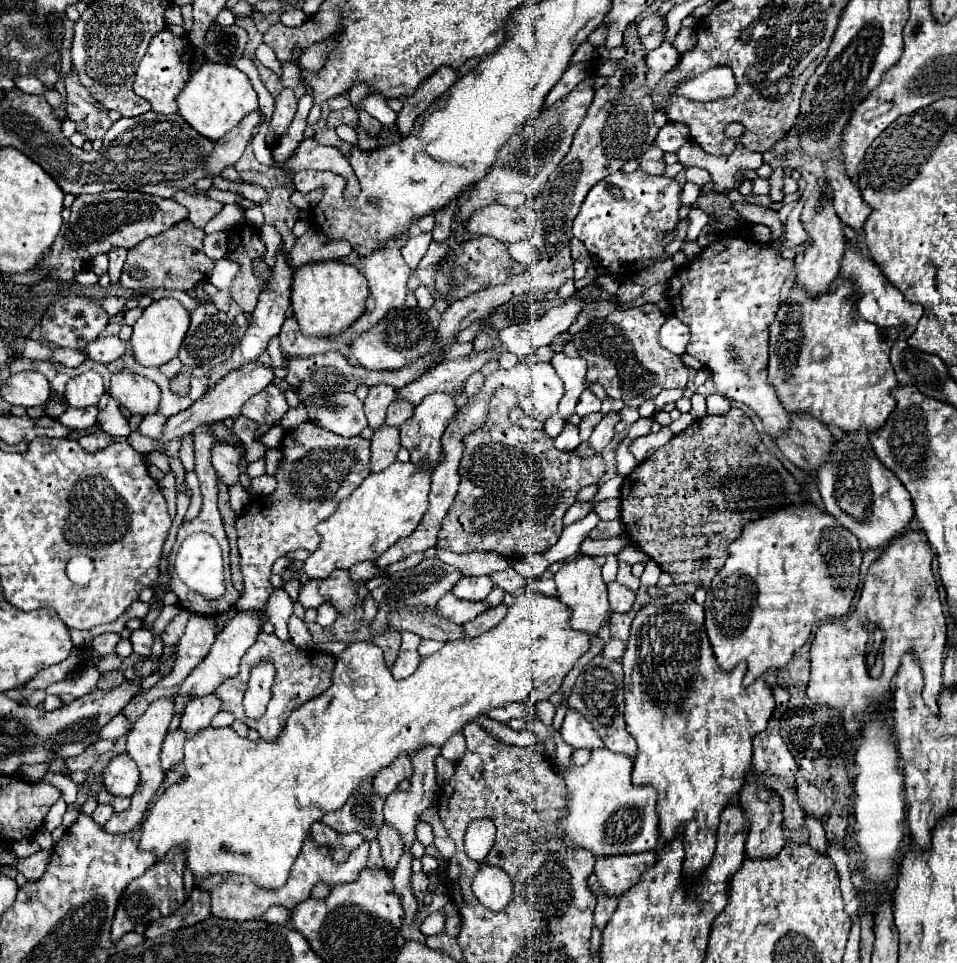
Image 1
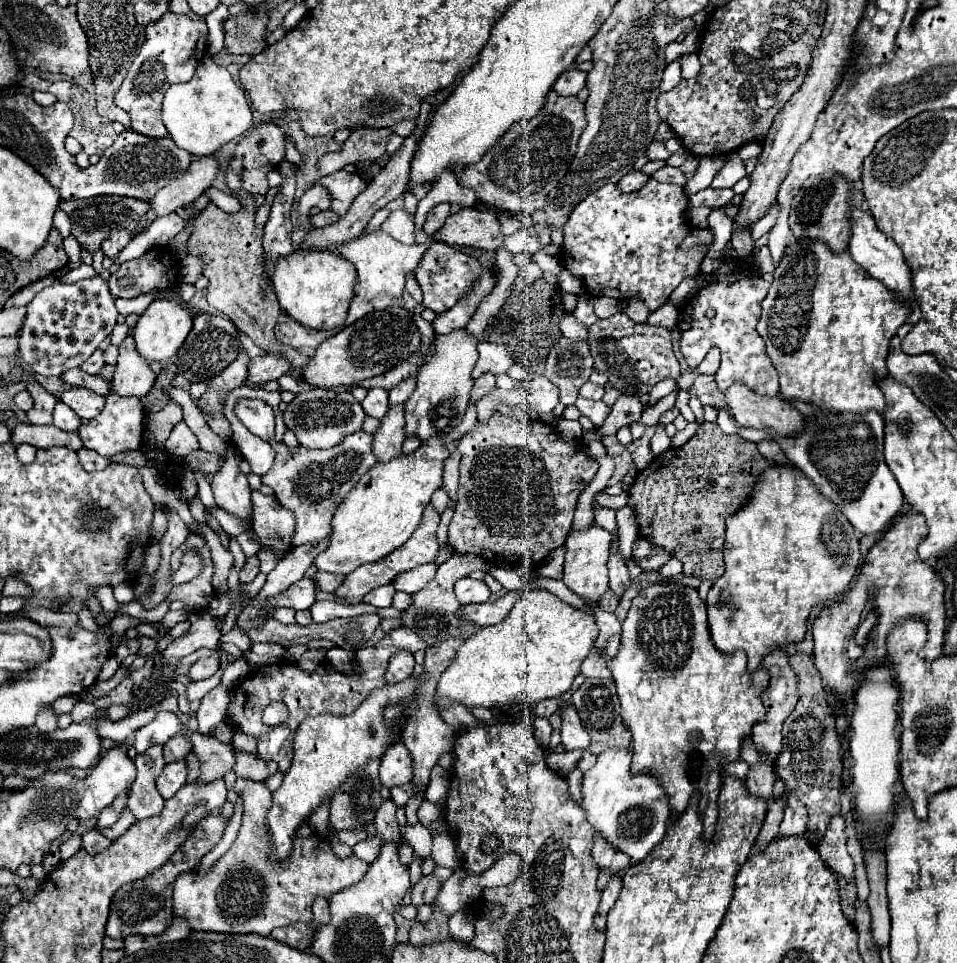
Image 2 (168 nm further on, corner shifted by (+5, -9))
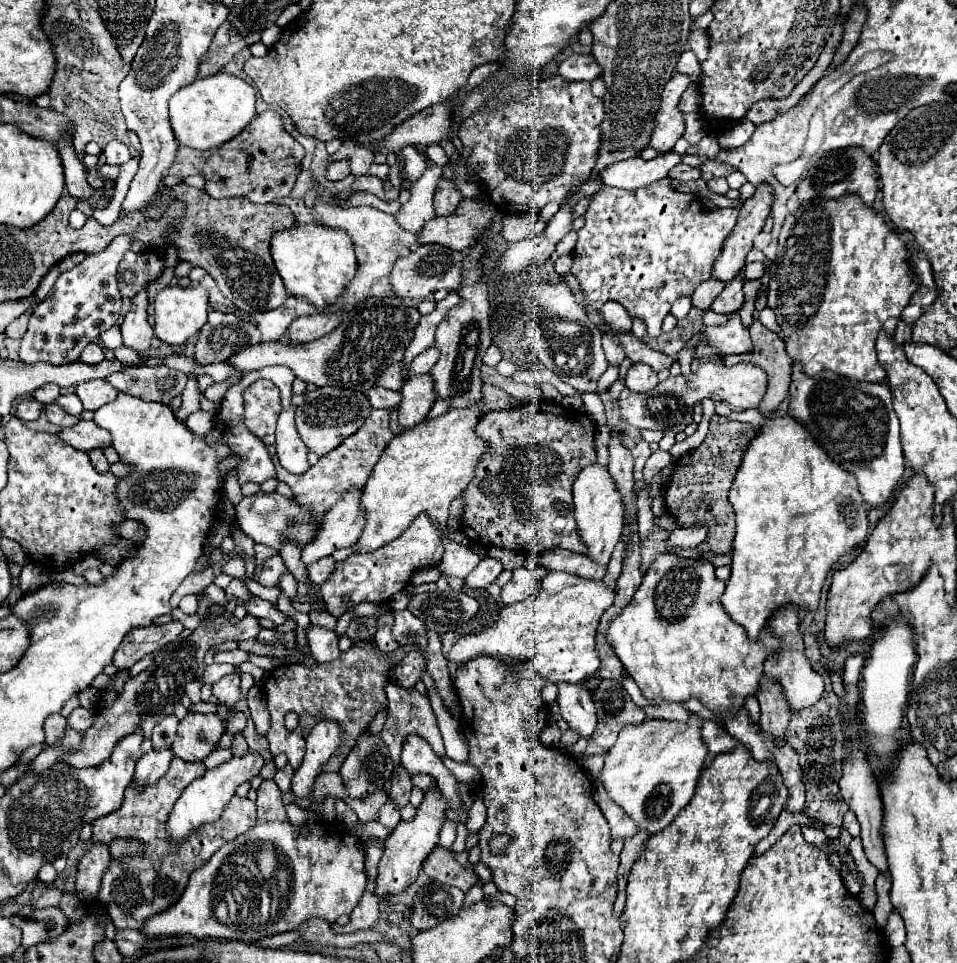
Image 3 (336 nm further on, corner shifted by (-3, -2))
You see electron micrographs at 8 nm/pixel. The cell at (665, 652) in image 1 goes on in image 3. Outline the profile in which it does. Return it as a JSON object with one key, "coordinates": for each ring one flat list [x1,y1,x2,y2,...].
{"coordinates":[[673,552,661,554,643,576,643,582,631,604,625,606,621,616,615,618,615,624,609,626,607,642,615,650,625,672,639,686,645,700,667,700,683,704,695,696,707,710,711,710,711,714,715,714,719,726,725,730,725,714,741,710,749,696,757,696,763,676,763,662,777,654,779,640,769,632,769,628,761,632,761,640,757,640,757,644,747,640,745,628,733,624,733,620,729,620,721,608,719,596,723,590,725,582,715,578,715,568,711,562,679,558]]}

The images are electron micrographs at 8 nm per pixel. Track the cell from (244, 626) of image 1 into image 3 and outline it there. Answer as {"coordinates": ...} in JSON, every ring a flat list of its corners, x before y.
{"coordinates":[[347,492,341,500,323,516,323,522,307,546,303,546,301,562,305,566,331,556,339,548,347,548,357,540,363,528,361,510,359,510,361,492]]}

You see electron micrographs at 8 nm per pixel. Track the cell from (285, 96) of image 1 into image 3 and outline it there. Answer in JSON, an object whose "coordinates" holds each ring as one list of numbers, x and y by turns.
{"coordinates":[[267,110,253,118,253,122,233,140,225,142,203,168,205,192,213,198,245,196,255,202,275,202,287,196,297,180,295,166,303,160,303,146,283,128,279,112]]}

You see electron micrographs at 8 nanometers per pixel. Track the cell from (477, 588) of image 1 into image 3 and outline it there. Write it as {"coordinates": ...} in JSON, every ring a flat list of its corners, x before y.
{"coordinates":[[483,558,481,564,477,564,477,568,473,568,465,576,465,586,469,586,469,588,489,588,501,572,503,572,503,566,501,566,499,560]]}

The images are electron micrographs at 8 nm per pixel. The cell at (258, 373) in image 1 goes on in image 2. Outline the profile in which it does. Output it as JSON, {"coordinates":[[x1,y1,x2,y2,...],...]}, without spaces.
{"coordinates":[[257,355,251,359,251,367,249,367,249,377,247,383,251,387,259,387,271,379,279,379,281,375,291,373,291,363,285,355]]}

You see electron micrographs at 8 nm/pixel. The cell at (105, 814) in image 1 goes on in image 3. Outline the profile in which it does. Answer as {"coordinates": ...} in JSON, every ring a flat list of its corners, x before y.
{"coordinates":[[151,750,141,756,141,760,135,766,135,776,131,780,137,788,149,788,155,784,169,768,169,762,173,760,173,750]]}

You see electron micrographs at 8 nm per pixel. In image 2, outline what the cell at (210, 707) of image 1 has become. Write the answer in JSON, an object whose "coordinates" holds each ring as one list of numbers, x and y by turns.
{"coordinates":[[217,685,213,691,209,691,201,699,201,707,197,711,197,721,199,721,199,731,209,733,215,725,225,721,225,711,227,705,231,703,233,689,225,685]]}

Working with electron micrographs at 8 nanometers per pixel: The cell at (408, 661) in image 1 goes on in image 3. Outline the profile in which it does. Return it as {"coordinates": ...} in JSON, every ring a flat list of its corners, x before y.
{"coordinates":[[411,652,409,656,405,656,405,660,401,660,401,664,397,664,395,682,405,688,413,688,415,682,421,678,425,666,427,666,427,660,423,658,423,654]]}

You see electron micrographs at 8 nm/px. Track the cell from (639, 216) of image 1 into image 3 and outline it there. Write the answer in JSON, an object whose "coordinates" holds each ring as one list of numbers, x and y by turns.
{"coordinates":[[663,178,633,192,601,184,587,206,585,226,577,232,579,238,573,250,571,274,585,290,591,310,599,312,607,300,615,300,627,308,631,318,645,320,649,336,659,336,663,318,669,314,671,304,683,294,693,294,699,282,711,278,713,264,721,254,721,246,731,234,737,216,739,210,735,208,717,208,709,212,699,196,677,192,671,178]]}

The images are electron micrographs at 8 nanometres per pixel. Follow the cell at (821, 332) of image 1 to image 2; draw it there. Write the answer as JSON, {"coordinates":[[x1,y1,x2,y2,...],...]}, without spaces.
{"coordinates":[[787,243,785,255,775,263,773,283,767,297,761,303,761,319,757,333,767,345,767,353,779,373,781,393,805,403,833,409,837,413,865,413,875,409,885,411,885,397,877,381,887,375,885,359,889,341,895,331,905,323,909,307,893,295,881,281,873,279,859,263,855,263,849,251,833,255,825,243]]}

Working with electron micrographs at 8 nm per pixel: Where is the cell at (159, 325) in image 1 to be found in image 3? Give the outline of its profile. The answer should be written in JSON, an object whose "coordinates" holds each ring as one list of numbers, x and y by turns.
{"coordinates":[[167,286,153,298,153,316,155,316,155,336,171,346,185,344,191,336,195,336,201,326,207,322,207,290,203,286]]}

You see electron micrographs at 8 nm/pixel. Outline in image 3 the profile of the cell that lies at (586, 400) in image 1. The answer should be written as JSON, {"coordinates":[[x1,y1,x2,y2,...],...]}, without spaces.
{"coordinates":[[703,362,697,368,697,372,691,372,689,376,669,376,667,380,659,382,657,388,645,392,645,396,633,396,625,388,619,398,619,414,621,420,625,420,635,428,681,432,689,422,693,422,693,404,703,398,727,400,727,404,733,410,749,410,759,406,765,392,767,392,767,374,755,364,741,362,735,366,723,366,723,364]]}

